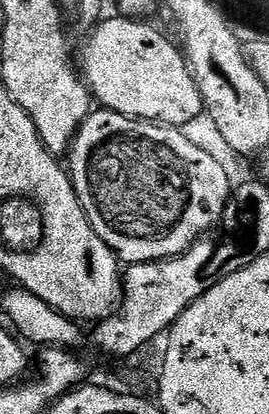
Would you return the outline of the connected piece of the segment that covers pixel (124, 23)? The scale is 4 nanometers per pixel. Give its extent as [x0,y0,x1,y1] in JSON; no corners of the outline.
[79,16,202,128]

